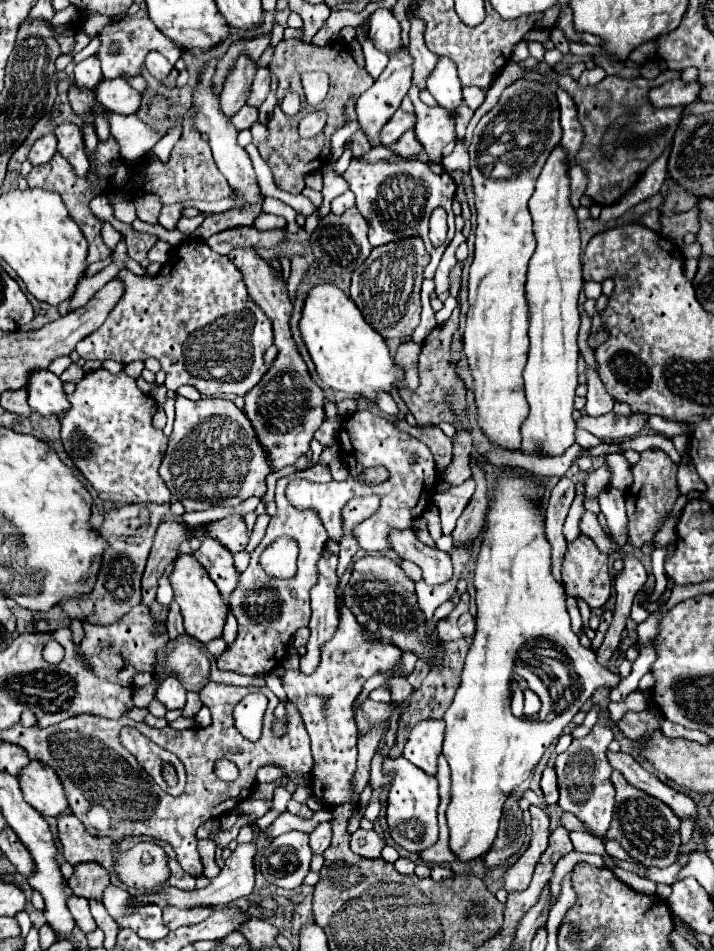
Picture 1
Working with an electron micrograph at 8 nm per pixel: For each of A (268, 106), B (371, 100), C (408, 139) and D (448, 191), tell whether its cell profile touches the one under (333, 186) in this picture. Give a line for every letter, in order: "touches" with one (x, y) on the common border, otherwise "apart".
A: apart
B: apart
C: apart
D: touches (346, 181)

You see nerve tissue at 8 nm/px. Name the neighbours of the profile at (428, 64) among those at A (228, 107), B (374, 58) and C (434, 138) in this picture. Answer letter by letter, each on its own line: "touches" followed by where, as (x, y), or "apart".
A: apart
B: apart
C: touches (416, 86)

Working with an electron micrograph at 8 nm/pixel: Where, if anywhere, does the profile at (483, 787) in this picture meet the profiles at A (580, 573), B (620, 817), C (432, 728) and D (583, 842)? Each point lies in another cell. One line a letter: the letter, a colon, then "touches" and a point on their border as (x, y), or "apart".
A: touches (564, 588)
B: apart
C: touches (444, 735)
D: apart

